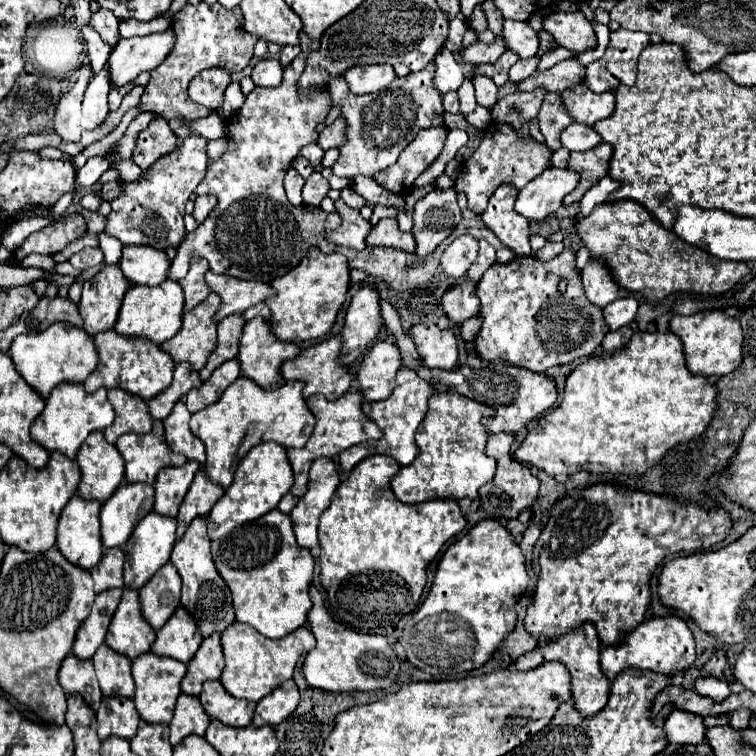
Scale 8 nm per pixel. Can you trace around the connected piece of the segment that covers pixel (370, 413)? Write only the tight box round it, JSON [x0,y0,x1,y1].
[362,366,434,466]

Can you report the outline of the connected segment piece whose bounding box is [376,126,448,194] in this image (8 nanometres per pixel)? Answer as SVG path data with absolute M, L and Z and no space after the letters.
M444 126L420 130L418 136L402 150L398 162L392 168L388 168L386 172L380 172L376 176L376 182L394 194L406 194L412 188L414 180L442 152L446 134L448 134L448 130Z

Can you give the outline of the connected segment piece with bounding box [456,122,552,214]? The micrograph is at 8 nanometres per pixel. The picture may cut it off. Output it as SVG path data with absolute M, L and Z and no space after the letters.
M490 124L490 128L482 132L480 146L470 154L468 160L464 160L460 176L456 180L456 190L466 194L468 208L472 212L482 214L498 186L512 184L516 190L522 190L532 178L540 176L546 168L550 168L550 156L552 152L536 140L520 142L516 138L516 132L508 124Z

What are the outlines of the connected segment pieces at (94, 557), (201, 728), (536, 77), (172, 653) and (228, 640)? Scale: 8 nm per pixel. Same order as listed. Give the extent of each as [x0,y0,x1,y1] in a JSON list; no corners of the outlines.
[[58,496,104,570],[170,694,210,746],[516,60,584,94],[152,606,202,664],[220,622,316,702]]

